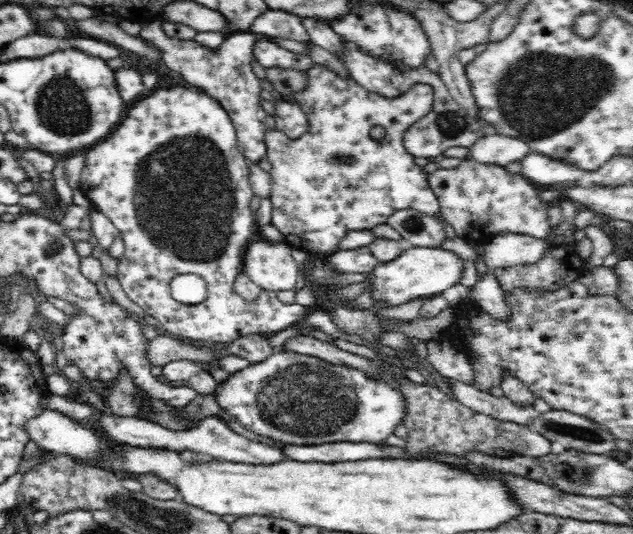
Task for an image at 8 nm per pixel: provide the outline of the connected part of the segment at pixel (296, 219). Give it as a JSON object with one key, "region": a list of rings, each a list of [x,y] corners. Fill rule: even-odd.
{"region":[[[320,64],[306,70],[305,77],[306,87],[295,93],[294,99],[307,115],[308,133],[300,139],[289,139],[278,129],[268,129],[265,134],[265,159],[272,164],[269,186],[272,192],[269,199],[273,206],[271,225],[283,235],[282,242],[306,252],[329,254],[337,250],[340,240],[348,232],[386,224],[388,217],[401,209],[412,208],[426,215],[438,216],[439,202],[428,183],[429,175],[424,175],[423,167],[414,163],[415,158],[403,145],[404,133],[432,109],[432,86],[416,84],[400,97],[387,98],[364,89],[354,80],[344,80]],[[374,126],[386,129],[385,137],[379,142],[373,141],[369,135]]]}

